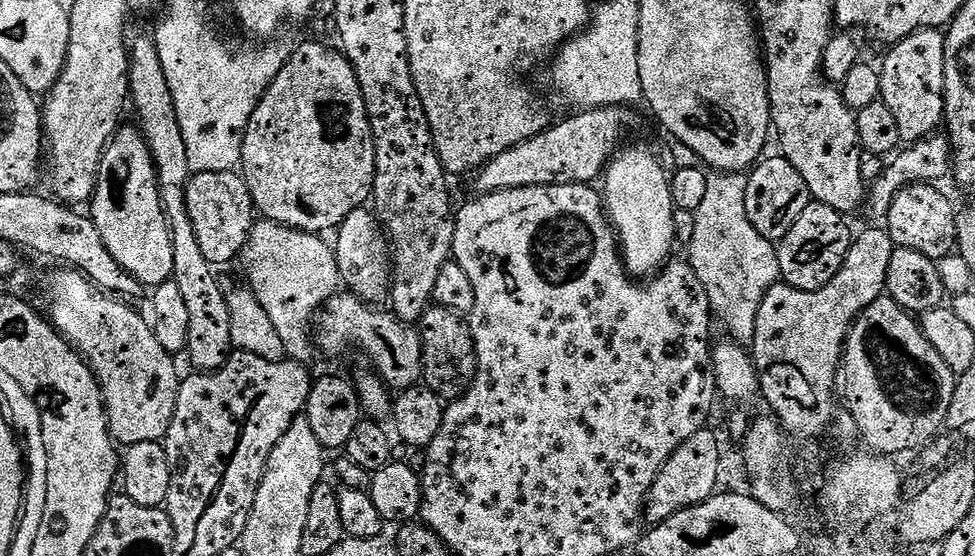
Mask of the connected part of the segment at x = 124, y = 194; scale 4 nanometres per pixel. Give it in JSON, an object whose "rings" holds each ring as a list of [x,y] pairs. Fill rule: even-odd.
{"rings":[[[121,127],[100,163],[100,181],[90,201],[90,215],[106,242],[106,250],[141,285],[155,286],[172,279],[174,246],[168,215],[160,197],[156,162],[148,139],[139,127]]]}

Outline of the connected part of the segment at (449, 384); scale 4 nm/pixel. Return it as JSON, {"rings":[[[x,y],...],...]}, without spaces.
{"rings":[[[430,306],[418,321],[418,331],[424,351],[423,383],[445,401],[451,402],[462,396],[476,376],[476,347],[469,321],[449,308]]]}

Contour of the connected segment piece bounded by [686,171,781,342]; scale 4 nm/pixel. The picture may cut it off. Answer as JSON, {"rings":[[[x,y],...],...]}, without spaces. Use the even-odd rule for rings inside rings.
{"rings":[[[721,171],[719,174],[709,175],[706,196],[695,211],[694,238],[686,248],[692,269],[698,274],[698,282],[702,282],[708,295],[708,306],[712,310],[713,317],[719,323],[720,320],[724,323],[724,328],[728,331],[725,333],[737,342],[748,342],[755,337],[756,319],[762,298],[773,284],[781,279],[777,245],[762,234],[758,234],[758,230],[754,230],[746,214],[747,185],[747,179],[739,171]]]}

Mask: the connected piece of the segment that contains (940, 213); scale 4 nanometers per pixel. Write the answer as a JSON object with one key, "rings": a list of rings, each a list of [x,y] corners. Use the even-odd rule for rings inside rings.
{"rings":[[[930,182],[908,184],[895,196],[886,217],[886,227],[897,247],[918,249],[934,261],[953,253],[957,247],[957,209],[937,185]]]}

